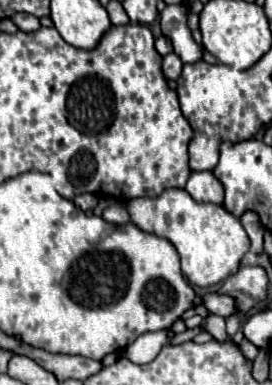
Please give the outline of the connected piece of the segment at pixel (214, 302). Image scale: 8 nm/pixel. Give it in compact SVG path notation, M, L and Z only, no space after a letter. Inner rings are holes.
M201 293L199 299L201 299L203 307L213 315L229 317L229 313L233 313L233 299L231 297L225 297L221 293Z

